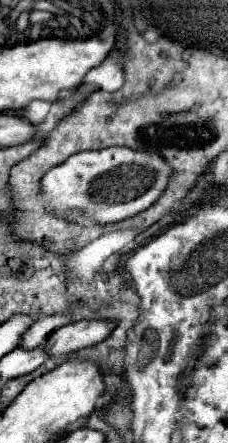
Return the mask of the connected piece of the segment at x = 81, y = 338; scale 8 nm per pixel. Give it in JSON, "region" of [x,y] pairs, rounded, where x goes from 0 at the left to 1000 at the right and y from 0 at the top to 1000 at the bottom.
{"region":[[[346,722],[311,727],[259,745],[241,745],[215,767],[197,772],[197,795],[215,804],[276,804],[311,799],[364,786],[390,786],[408,777],[452,772],[496,740],[513,736],[513,722]]]}

